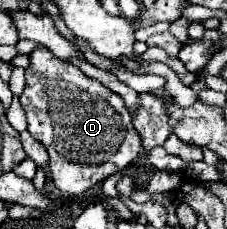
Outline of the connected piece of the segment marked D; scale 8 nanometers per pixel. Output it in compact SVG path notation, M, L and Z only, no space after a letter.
M37 46L29 54L29 68L25 70L25 78L27 84L23 94L19 96L19 102L27 114L27 130L35 140L39 140L47 148L51 178L61 192L79 196L93 184L105 180L115 172L121 172L137 156L143 154L141 138L133 128L131 114L127 112L123 98L119 98L115 92L95 82L93 78L85 76L75 64L55 58L53 52L45 46Z

